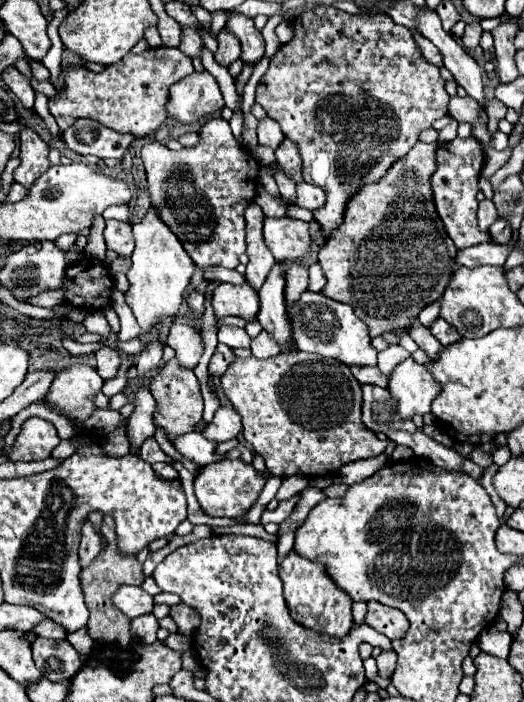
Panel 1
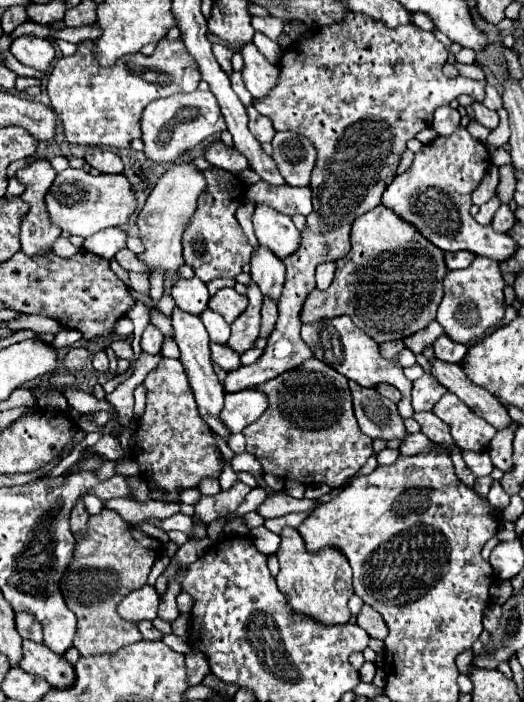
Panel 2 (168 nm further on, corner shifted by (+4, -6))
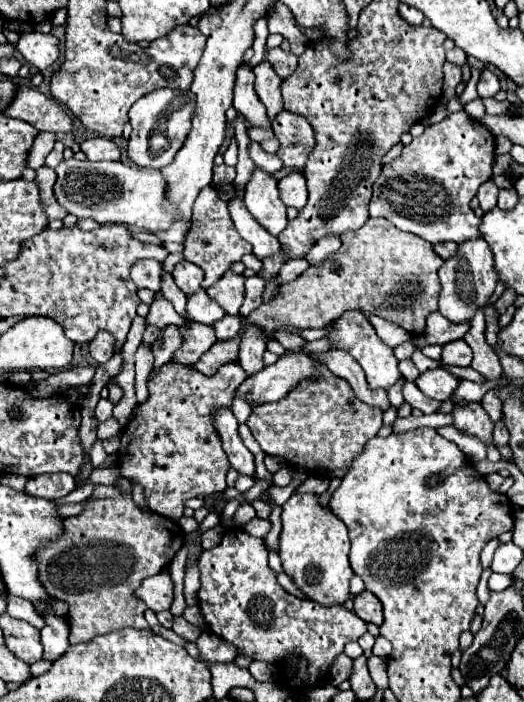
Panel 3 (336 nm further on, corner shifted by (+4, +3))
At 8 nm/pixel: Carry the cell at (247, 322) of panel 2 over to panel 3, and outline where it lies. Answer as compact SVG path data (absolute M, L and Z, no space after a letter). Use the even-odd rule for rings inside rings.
M244 329L244 341L240 341L240 365L248 375L258 373L264 363L262 363L262 353L266 351L266 341L264 333L260 329Z

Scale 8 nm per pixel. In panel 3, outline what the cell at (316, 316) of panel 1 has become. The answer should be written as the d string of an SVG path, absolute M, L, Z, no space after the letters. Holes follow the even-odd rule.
M346 311L340 319L336 319L334 325L332 325L332 329L328 329L326 339L332 341L332 349L344 349L346 353L350 353L360 363L360 367L366 373L368 385L372 389L378 389L378 387L388 389L388 387L392 387L402 377L402 373L398 369L398 359L394 357L392 347L388 347L376 335L374 327L368 323L368 319L360 311Z

